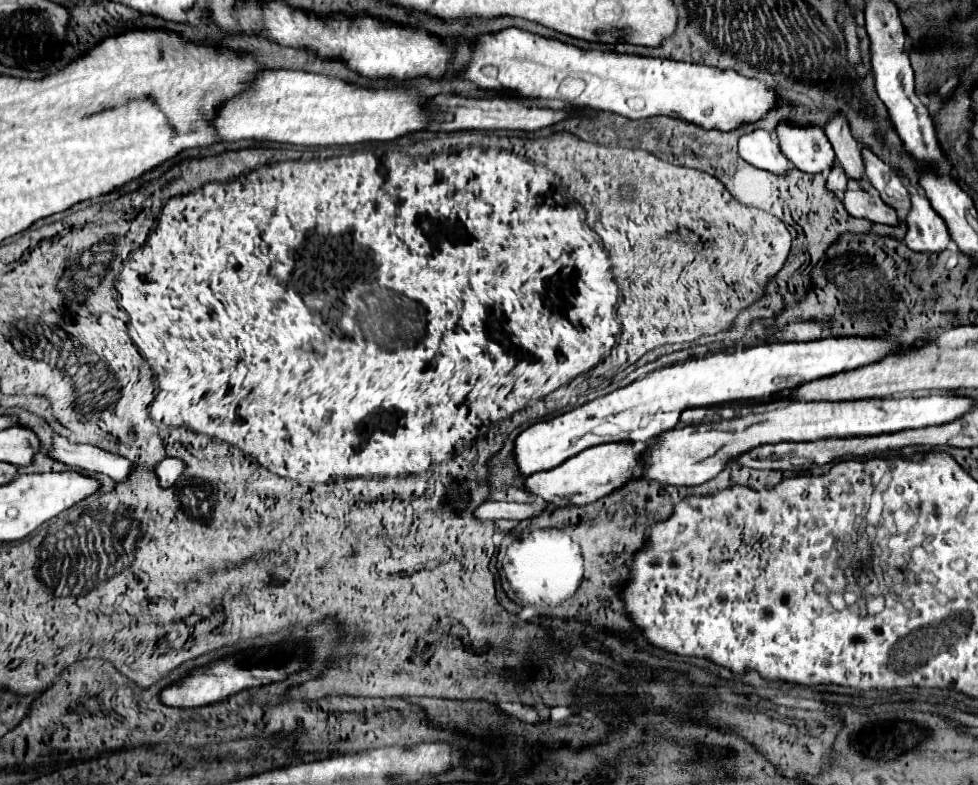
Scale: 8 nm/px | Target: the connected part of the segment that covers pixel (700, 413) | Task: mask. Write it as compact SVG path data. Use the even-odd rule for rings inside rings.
M688 408L688 410L684 410L682 412L682 418L680 418L680 424L682 426L686 426L686 424L700 424L704 418L708 418L708 416L712 416L712 418L716 418L710 410L706 410L706 408Z

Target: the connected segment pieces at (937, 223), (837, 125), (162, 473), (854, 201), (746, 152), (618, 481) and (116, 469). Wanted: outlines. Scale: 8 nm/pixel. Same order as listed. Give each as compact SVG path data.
M898 168L894 170L912 192L912 208L910 208L910 214L904 218L904 224L906 224L904 242L908 244L908 248L916 252L942 252L950 242L944 220L940 218L940 214L932 212L930 202L916 186L910 184L908 176Z
M832 114L830 120L824 126L826 136L836 152L838 162L842 164L842 168L846 170L850 180L858 180L864 178L864 164L862 164L862 156L860 156L860 148L858 142L854 140L850 126L848 126L848 118L844 118L844 114Z
M166 458L166 460L158 462L154 466L154 474L158 476L160 488L164 488L164 490L172 488L176 484L176 480L184 474L184 468L186 468L186 464L180 458Z
M846 188L844 194L840 196L840 200L844 202L844 208L848 210L848 214L856 216L856 218L868 218L872 222L882 222L882 224L898 224L898 216L896 212L878 196L878 194L868 194L862 188L850 190Z
M756 128L750 134L742 134L738 140L738 154L746 162L752 162L752 166L770 170L774 174L786 174L790 168L794 168L792 162L788 162L780 152L774 136L768 134L764 128Z
M600 444L576 454L576 458L570 458L556 470L546 470L544 474L532 474L532 478L524 478L522 488L524 492L540 496L546 504L552 504L556 508L586 506L624 486L630 474L636 474L640 466L640 452L634 448L634 444Z
M56 436L54 438L54 446L50 450L50 456L76 466L78 470L88 470L88 472L100 472L106 474L114 480L126 480L130 478L130 472L134 470L134 464L122 456L110 454L106 450L100 450L96 446L88 446L88 444L76 444L70 442L68 438Z

